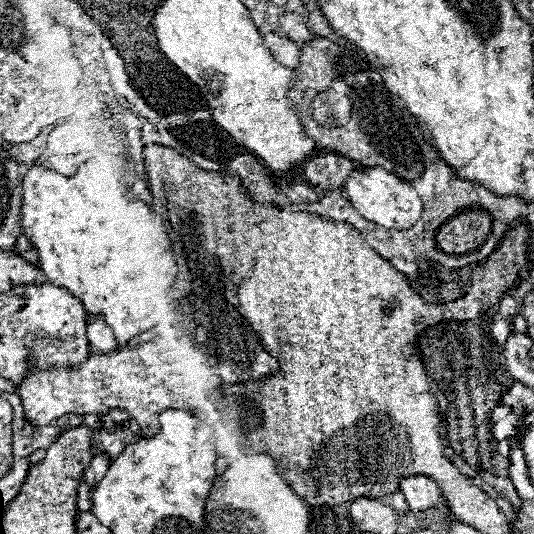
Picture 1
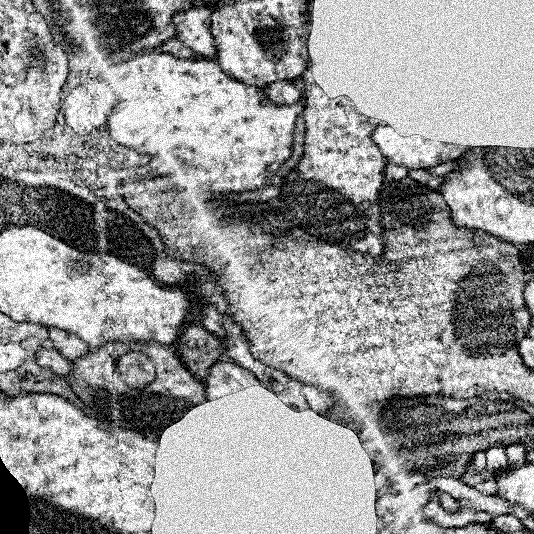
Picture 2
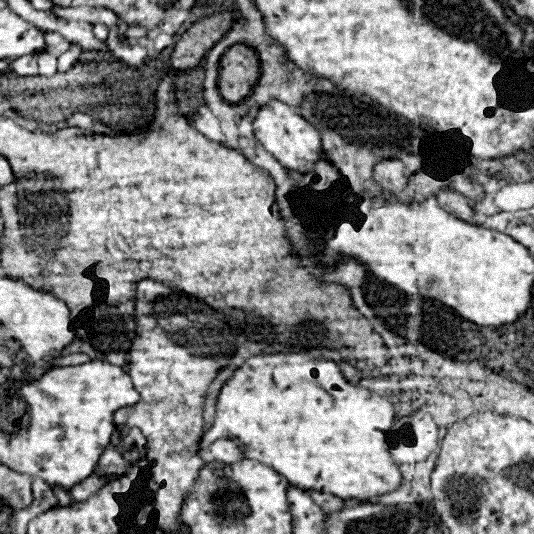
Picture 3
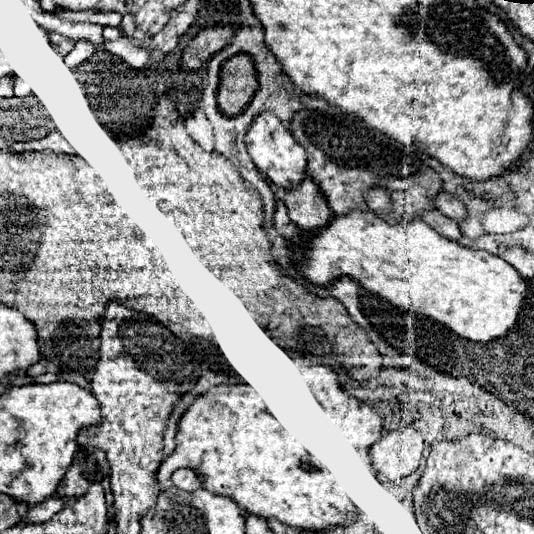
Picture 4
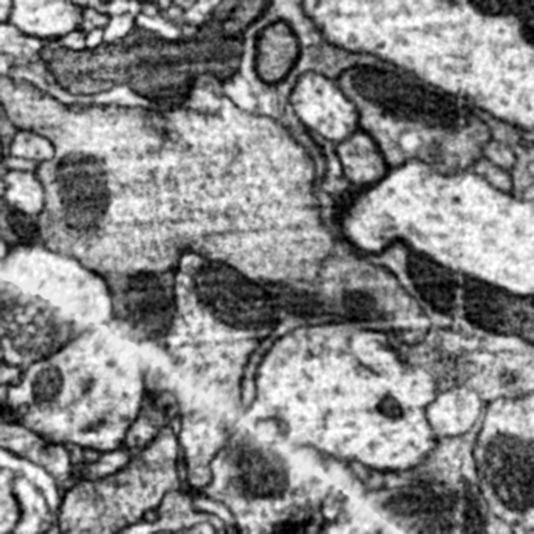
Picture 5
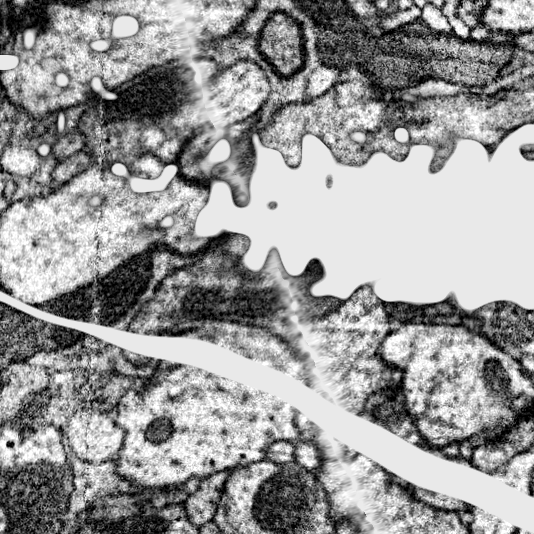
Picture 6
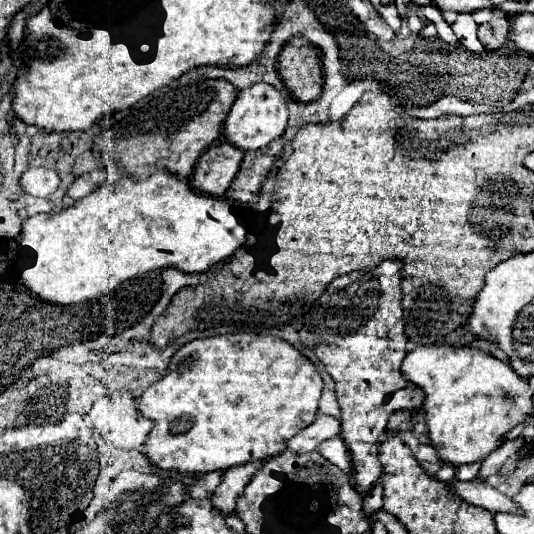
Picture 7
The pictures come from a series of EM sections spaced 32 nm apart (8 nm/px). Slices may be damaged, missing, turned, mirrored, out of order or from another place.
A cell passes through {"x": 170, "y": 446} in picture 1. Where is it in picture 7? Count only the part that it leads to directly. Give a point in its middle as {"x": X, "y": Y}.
{"x": 471, "y": 401}

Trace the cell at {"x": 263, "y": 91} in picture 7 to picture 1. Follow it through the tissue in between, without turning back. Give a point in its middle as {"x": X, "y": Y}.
{"x": 379, "y": 197}

